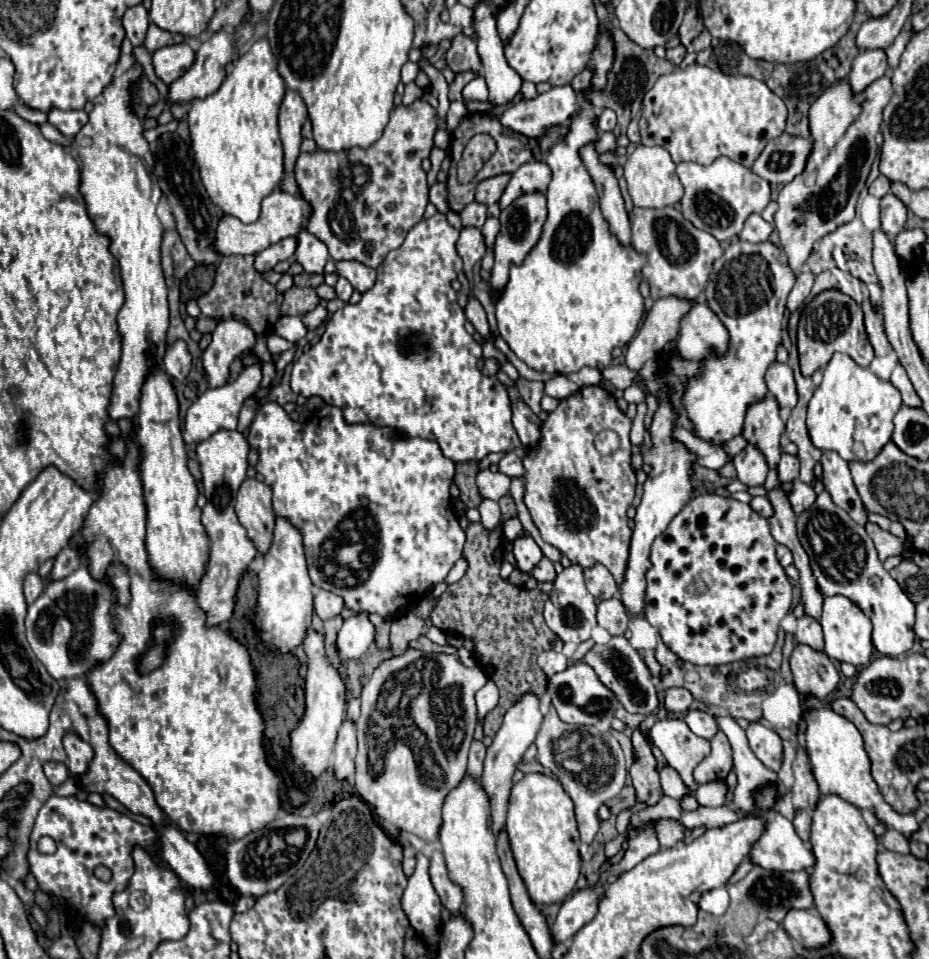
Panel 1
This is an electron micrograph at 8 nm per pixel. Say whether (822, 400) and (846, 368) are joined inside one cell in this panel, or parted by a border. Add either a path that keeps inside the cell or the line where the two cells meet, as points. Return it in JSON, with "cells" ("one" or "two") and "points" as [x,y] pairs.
{"cells":"one","points":[[832,397]]}

